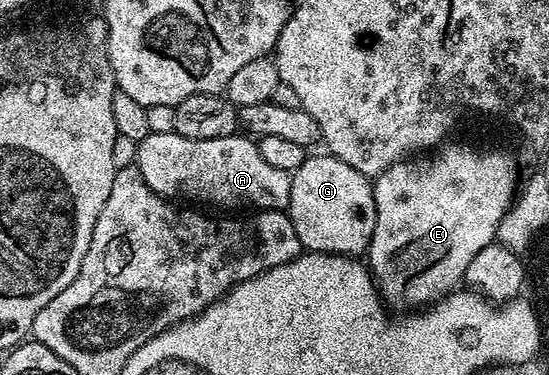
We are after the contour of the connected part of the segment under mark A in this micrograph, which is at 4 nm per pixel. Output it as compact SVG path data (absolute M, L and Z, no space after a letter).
M159 132L158 134L149 134L144 140L137 143L137 158L135 163L138 172L143 176L147 188L151 192L158 194L160 198L166 200L178 200L177 198L190 198L193 202L210 202L213 206L253 206L254 211L258 210L285 210L291 200L291 174L290 171L283 168L275 168L272 164L267 164L263 156L259 153L256 141L244 133L238 132L231 136L219 136L219 140L191 140L187 136L179 136L173 132Z

